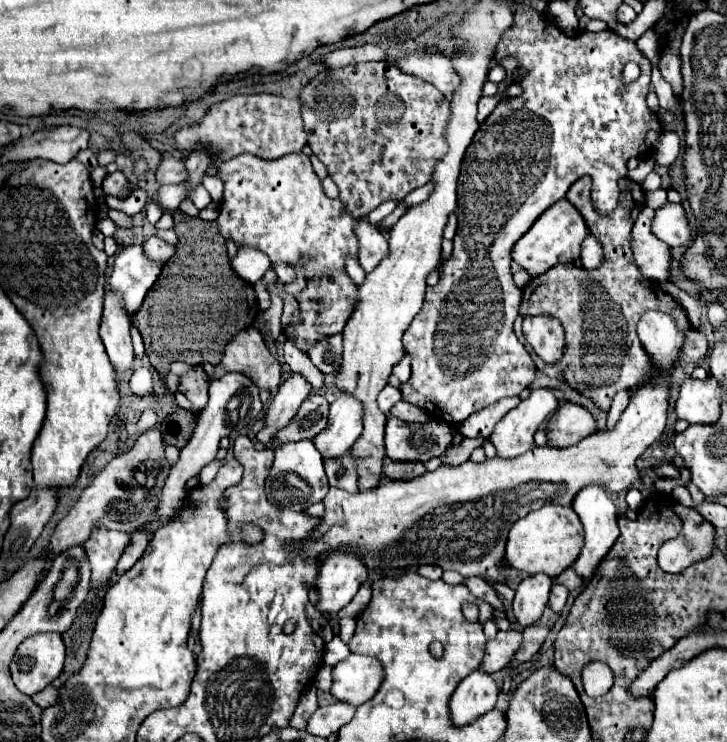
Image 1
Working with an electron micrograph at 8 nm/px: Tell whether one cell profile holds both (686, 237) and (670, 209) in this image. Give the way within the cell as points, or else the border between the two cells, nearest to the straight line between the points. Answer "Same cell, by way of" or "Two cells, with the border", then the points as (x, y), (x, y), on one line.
Same cell, by way of (675, 225)

